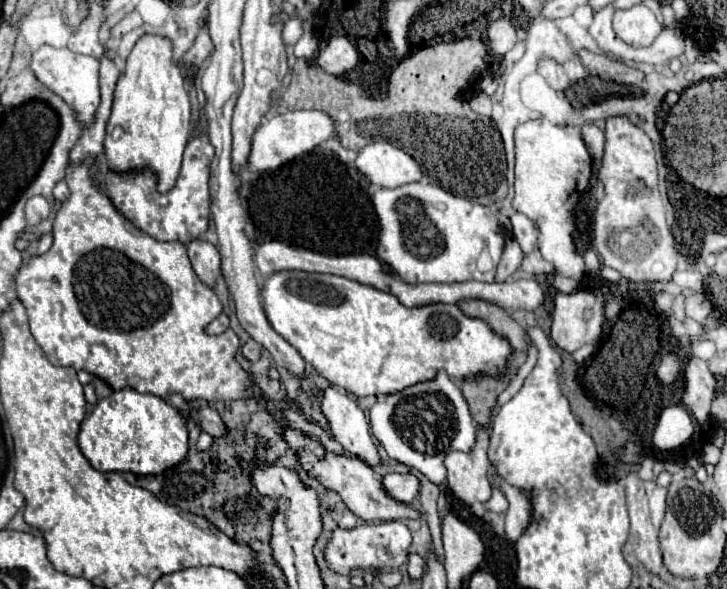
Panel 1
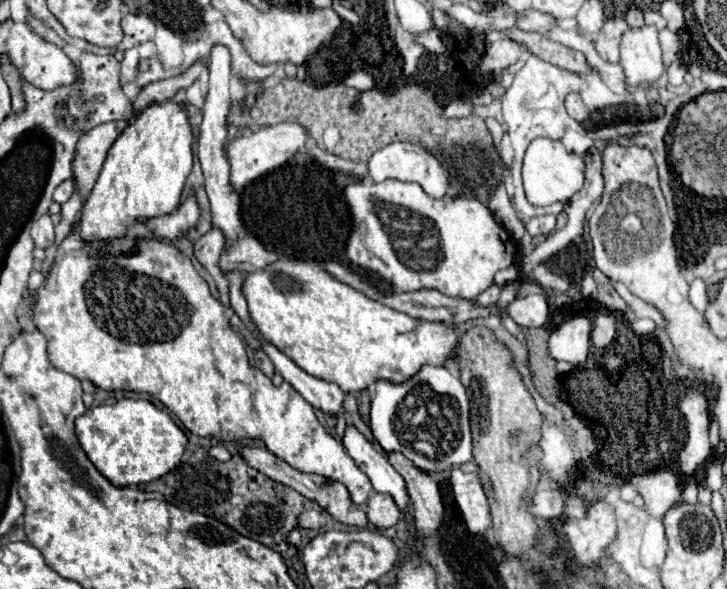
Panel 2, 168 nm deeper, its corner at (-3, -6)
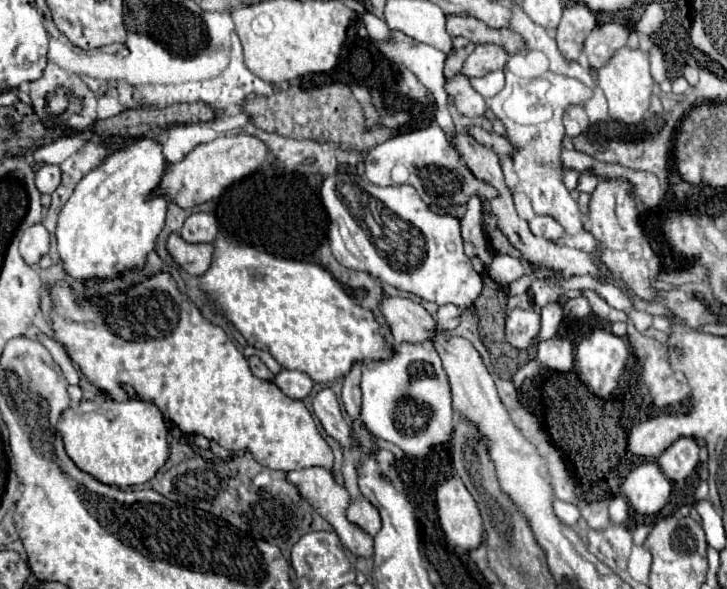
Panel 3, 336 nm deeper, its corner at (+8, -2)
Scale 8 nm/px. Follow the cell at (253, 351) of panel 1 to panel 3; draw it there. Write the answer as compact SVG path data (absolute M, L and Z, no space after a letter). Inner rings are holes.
M249 357L249 367L251 367L253 375L259 377L259 379L267 379L267 381L271 381L271 379L275 377L275 375L265 367L265 363L263 363L259 357Z

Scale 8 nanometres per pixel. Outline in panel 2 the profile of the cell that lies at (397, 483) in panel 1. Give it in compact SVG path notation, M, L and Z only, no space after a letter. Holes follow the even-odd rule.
M374 493L368 499L368 521L378 529L390 529L398 523L400 511L390 495Z

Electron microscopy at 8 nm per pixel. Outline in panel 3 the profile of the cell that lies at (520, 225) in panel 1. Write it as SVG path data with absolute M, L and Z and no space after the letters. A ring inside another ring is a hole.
M545 215L533 217L529 221L529 229L533 235L545 237L545 239L559 239L563 235L563 227L553 217L545 217Z

